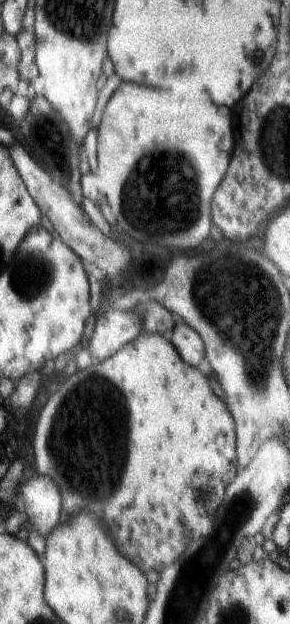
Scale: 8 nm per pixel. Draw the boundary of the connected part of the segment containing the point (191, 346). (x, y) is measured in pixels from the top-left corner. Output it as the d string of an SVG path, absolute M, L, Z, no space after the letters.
M177 320L168 337L172 337L174 347L180 351L180 357L188 365L198 367L200 361L205 358L205 345L202 338L186 322Z

